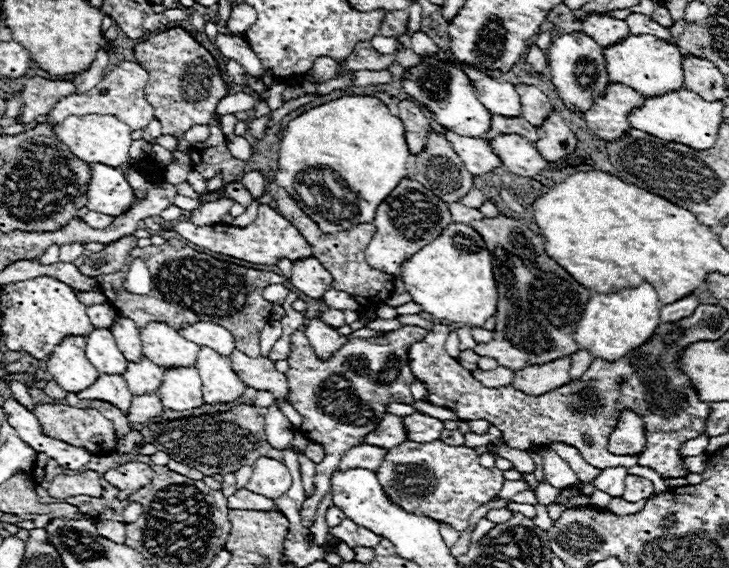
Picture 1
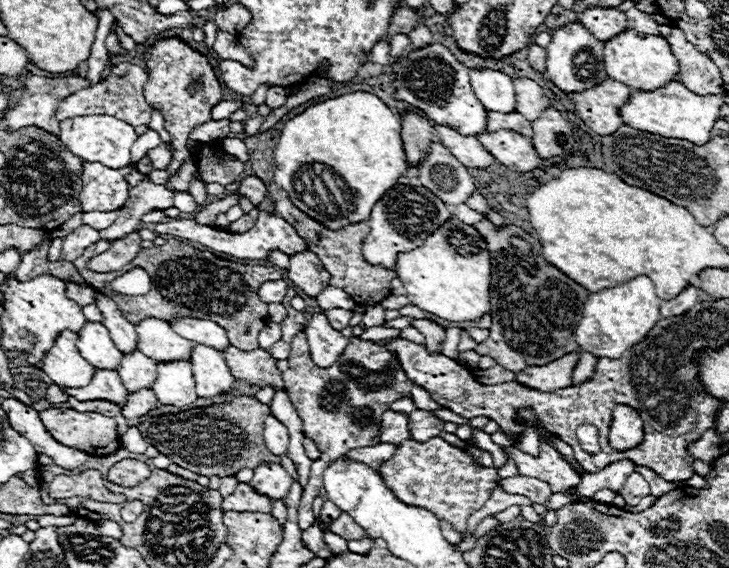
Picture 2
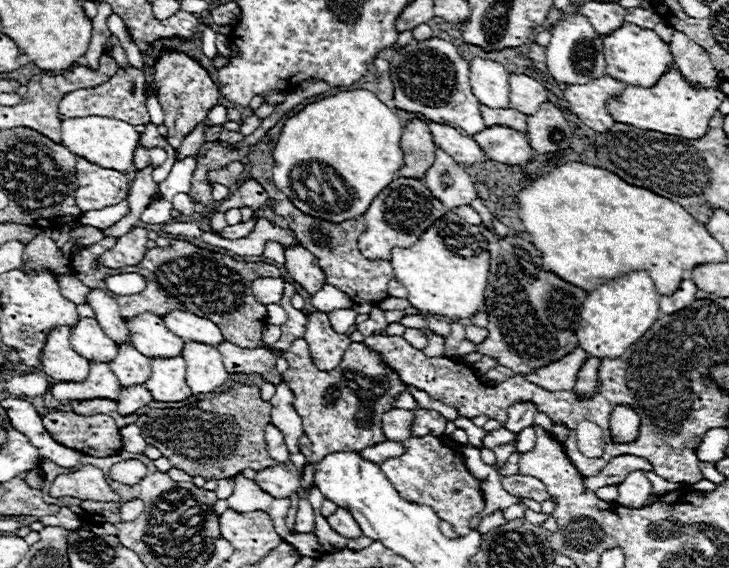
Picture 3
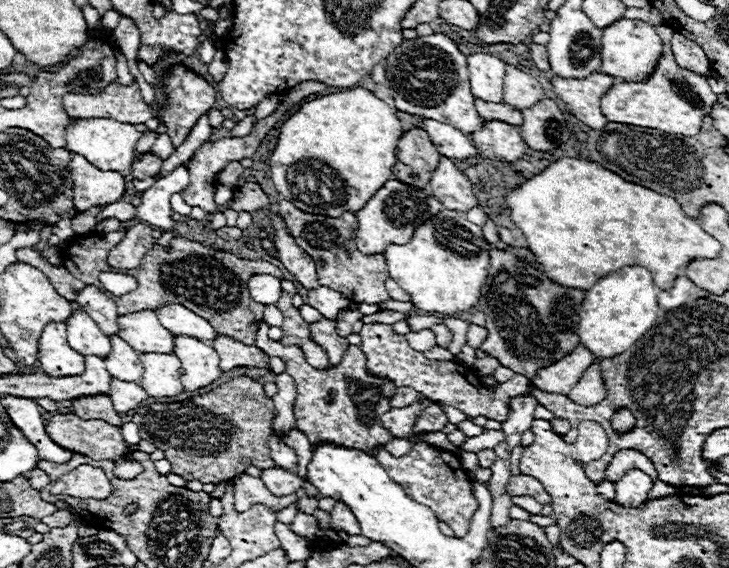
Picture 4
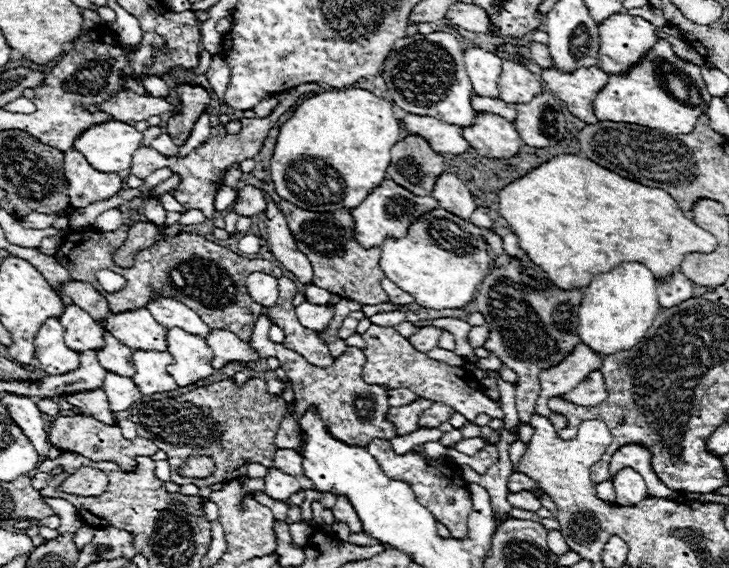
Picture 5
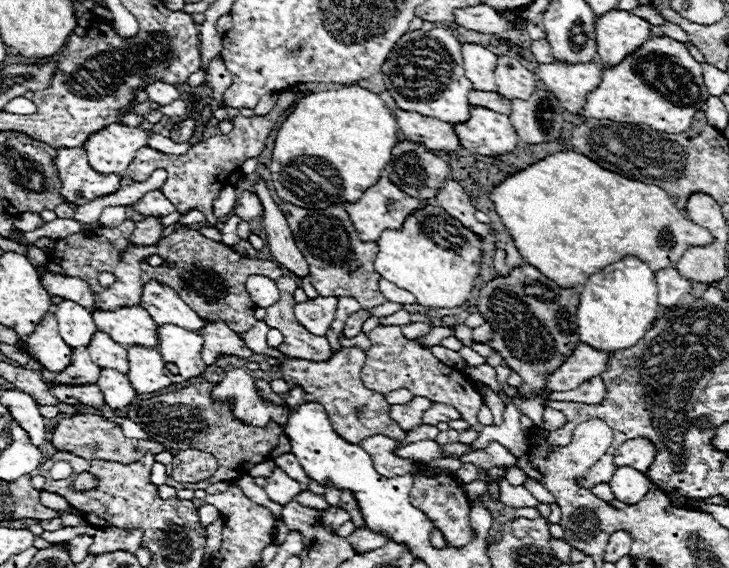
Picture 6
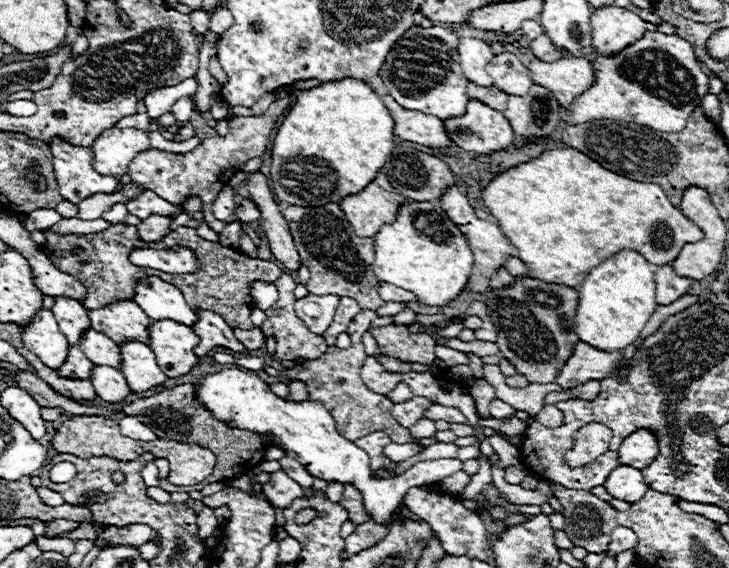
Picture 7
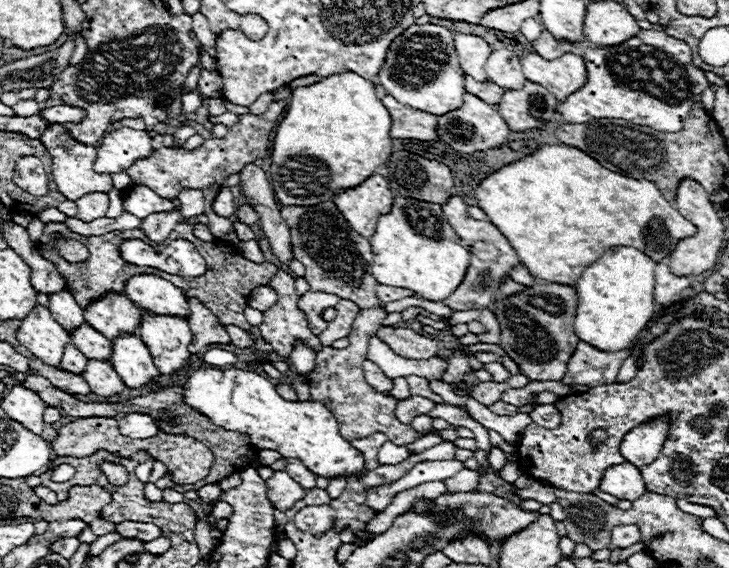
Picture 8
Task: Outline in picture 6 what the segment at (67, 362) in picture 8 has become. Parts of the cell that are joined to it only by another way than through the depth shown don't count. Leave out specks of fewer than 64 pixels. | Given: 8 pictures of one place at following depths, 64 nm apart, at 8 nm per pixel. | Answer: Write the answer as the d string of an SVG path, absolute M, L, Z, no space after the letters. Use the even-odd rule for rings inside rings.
M72 348L72 362L66 370L54 376L54 382L66 384L96 384L100 374L100 366L90 360L86 348Z

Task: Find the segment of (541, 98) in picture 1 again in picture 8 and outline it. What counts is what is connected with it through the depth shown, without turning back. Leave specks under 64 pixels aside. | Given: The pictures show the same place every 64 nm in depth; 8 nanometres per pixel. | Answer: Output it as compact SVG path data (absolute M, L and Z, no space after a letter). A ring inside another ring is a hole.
M492 50L486 62L486 76L490 82L498 84L504 90L512 90L524 86L526 78L522 74L522 66L518 54L512 50Z

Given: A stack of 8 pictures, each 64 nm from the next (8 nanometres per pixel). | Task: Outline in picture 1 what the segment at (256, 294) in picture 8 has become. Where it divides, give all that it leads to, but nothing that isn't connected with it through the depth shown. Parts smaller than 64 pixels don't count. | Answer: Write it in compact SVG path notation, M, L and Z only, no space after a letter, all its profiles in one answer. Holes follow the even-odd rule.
M270 284L270 286L266 286L266 288L264 288L262 296L264 296L264 300L268 300L268 302L282 304L282 302L284 302L284 298L288 296L288 288L286 288L284 284Z

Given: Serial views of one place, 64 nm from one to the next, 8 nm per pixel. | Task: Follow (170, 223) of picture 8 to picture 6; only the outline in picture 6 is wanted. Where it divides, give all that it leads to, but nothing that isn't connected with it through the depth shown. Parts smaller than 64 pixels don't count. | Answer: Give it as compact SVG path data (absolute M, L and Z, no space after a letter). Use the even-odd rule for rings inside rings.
M144 218L140 222L136 222L136 230L132 232L130 242L140 244L140 246L150 246L154 242L158 242L158 238L162 238L162 220L160 218Z

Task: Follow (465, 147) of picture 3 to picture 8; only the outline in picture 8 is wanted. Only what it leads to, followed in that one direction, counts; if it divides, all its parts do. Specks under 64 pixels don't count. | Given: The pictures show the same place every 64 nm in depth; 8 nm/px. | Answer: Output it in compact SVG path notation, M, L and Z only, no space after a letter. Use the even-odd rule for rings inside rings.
M378 88L378 98L390 110L390 118L392 118L390 136L392 138L418 138L422 142L438 140L434 114L408 108L400 104L396 98L392 98L390 94L386 94L382 88Z

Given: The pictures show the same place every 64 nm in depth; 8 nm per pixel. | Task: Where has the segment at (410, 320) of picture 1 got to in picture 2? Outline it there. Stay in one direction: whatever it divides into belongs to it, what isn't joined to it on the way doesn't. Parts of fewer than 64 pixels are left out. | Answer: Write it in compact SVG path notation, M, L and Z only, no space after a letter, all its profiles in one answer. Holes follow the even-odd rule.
M414 320L414 326L418 330L422 330L424 338L426 338L426 348L428 352L440 352L442 350L442 344L444 344L444 330L438 328L434 322L428 322L428 320Z

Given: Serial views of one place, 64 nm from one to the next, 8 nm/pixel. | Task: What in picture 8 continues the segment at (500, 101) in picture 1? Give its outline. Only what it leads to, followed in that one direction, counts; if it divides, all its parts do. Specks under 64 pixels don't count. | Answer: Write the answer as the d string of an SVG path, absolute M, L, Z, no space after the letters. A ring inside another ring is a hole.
M454 34L454 46L462 70L470 74L474 80L486 82L488 78L484 72L484 64L490 56L490 46L474 34Z

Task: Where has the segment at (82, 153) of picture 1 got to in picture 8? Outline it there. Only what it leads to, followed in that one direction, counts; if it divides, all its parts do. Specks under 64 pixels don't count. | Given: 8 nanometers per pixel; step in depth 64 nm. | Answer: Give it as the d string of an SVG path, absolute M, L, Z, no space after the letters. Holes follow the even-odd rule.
M120 128L102 138L102 144L96 154L94 170L102 174L124 172L136 160L148 158L152 152L154 152L154 146L148 132Z

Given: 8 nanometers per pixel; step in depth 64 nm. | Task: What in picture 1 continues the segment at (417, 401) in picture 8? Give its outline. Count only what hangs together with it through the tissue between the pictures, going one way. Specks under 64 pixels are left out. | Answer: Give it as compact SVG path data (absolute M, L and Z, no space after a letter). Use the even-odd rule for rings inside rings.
M384 414L378 428L366 436L366 444L384 448L394 448L404 440L406 440L406 428L402 424L402 418L394 414Z

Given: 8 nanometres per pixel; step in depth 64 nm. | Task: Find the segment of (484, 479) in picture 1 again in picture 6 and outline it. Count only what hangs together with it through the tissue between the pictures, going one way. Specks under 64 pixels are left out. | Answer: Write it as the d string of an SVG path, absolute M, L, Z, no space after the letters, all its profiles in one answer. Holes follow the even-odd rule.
M374 434L374 436L366 438L364 442L360 442L360 446L370 454L376 472L382 476L388 476L388 478L402 476L406 472L412 472L416 466L414 460L404 460L404 458L398 458L396 454L392 454L396 442L384 434ZM450 476L418 478L418 482L414 482L410 502L432 520L434 528L438 528L444 534L448 546L466 546L474 538L470 518L468 518L470 502L468 502L466 494L462 492L462 488Z

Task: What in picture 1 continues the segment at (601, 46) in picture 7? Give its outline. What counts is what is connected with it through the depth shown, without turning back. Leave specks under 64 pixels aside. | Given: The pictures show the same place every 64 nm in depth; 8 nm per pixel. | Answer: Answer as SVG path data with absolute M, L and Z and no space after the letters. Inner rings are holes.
M630 34L624 40L604 48L604 60L606 60L608 78L612 82L622 82L632 90L638 90L638 94L642 96L662 94L662 90L678 90L678 86L682 86L684 82L678 48L650 34L640 34L640 36Z

